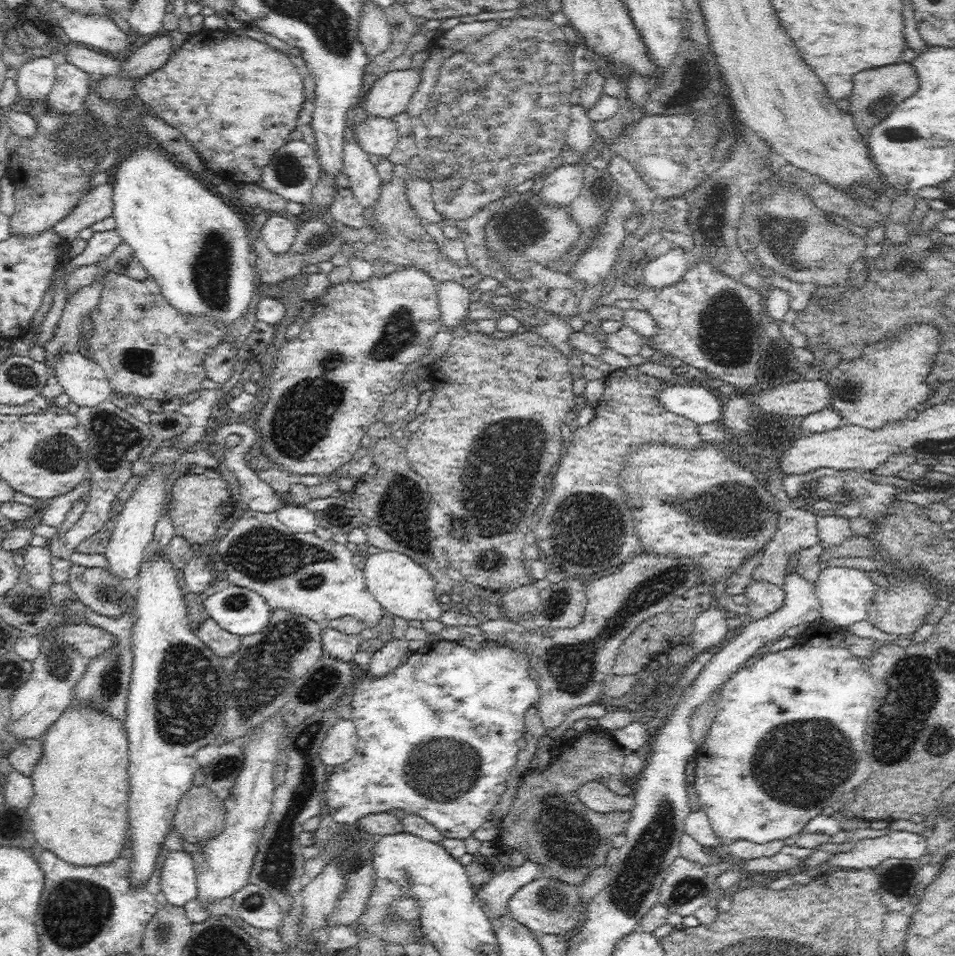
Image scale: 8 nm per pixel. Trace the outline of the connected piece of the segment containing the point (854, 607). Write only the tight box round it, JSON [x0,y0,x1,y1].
[815,566,878,628]

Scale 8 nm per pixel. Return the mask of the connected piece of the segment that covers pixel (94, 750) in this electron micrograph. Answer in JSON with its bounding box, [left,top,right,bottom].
[26,702,130,866]

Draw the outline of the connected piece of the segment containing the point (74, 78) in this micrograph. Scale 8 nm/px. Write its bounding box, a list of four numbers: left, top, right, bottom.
[47,60,92,114]

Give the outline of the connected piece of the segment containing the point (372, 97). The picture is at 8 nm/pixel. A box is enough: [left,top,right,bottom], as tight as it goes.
[359,67,422,119]

